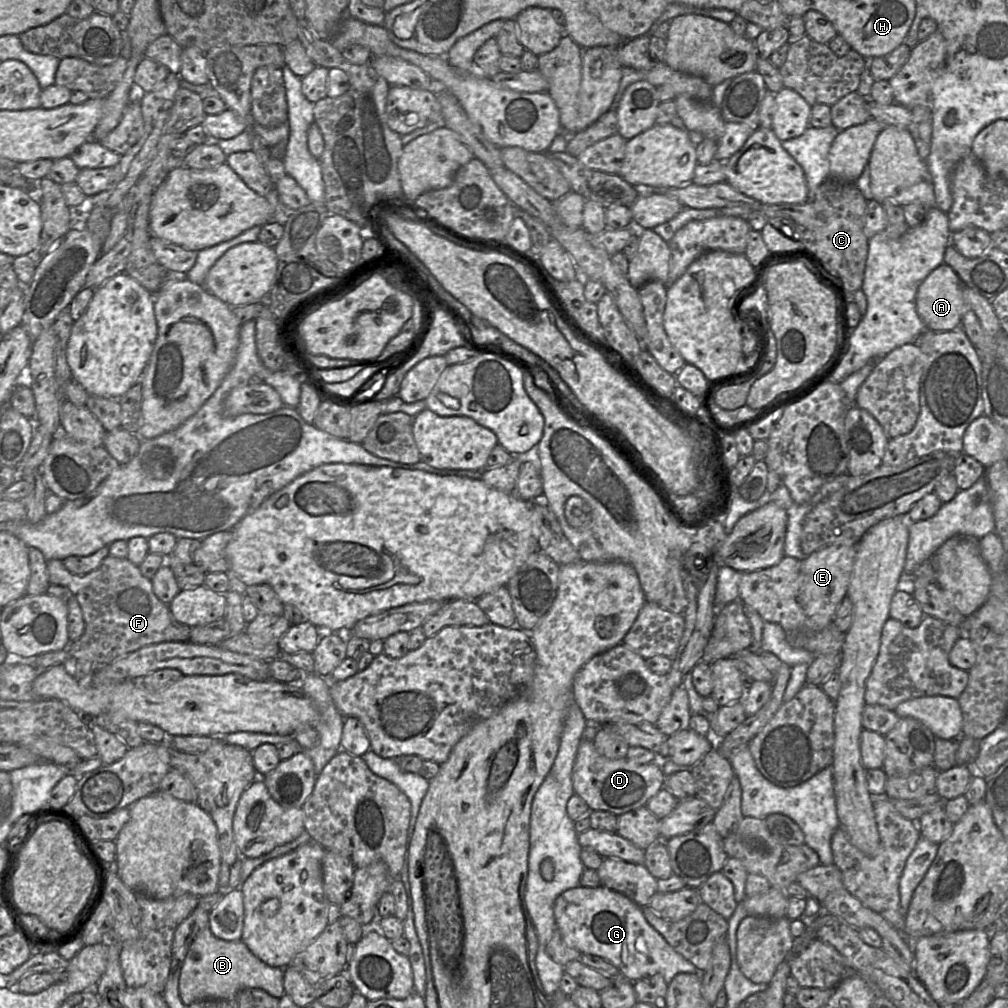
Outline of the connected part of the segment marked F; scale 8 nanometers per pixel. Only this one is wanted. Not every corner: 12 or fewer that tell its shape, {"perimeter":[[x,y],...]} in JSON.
{"perimeter":[[127,558],[74,575],[46,561],[48,581],[81,608],[71,661],[99,666],[161,642],[189,642]]}

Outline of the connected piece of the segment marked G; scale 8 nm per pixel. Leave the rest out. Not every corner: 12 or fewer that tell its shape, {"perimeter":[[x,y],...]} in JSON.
{"perimeter":[[602,885],[554,901],[567,946],[630,981],[699,972]]}

